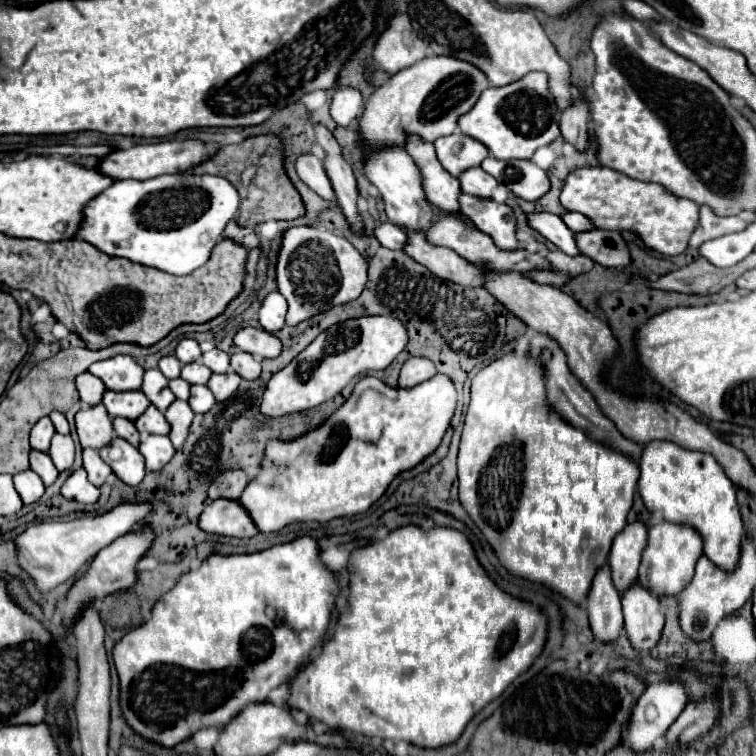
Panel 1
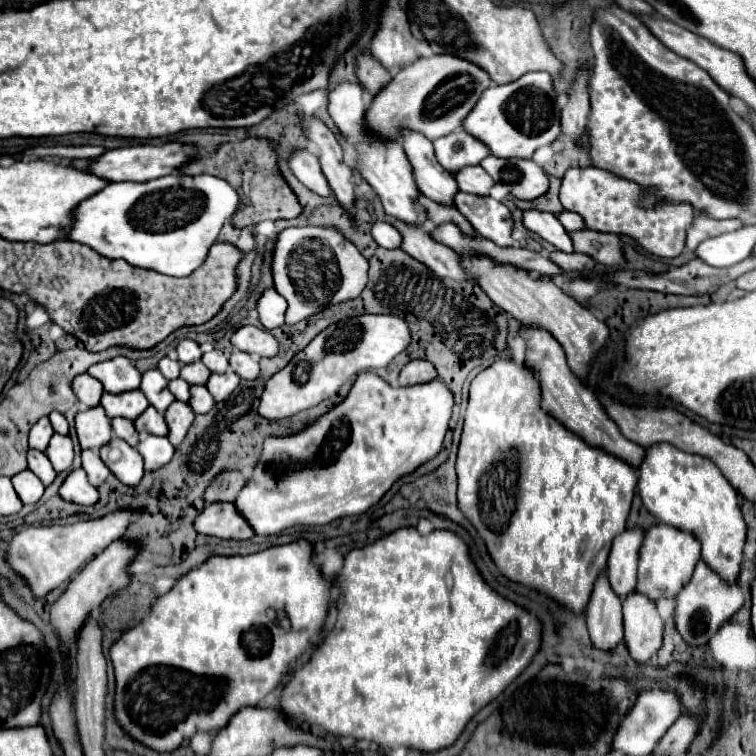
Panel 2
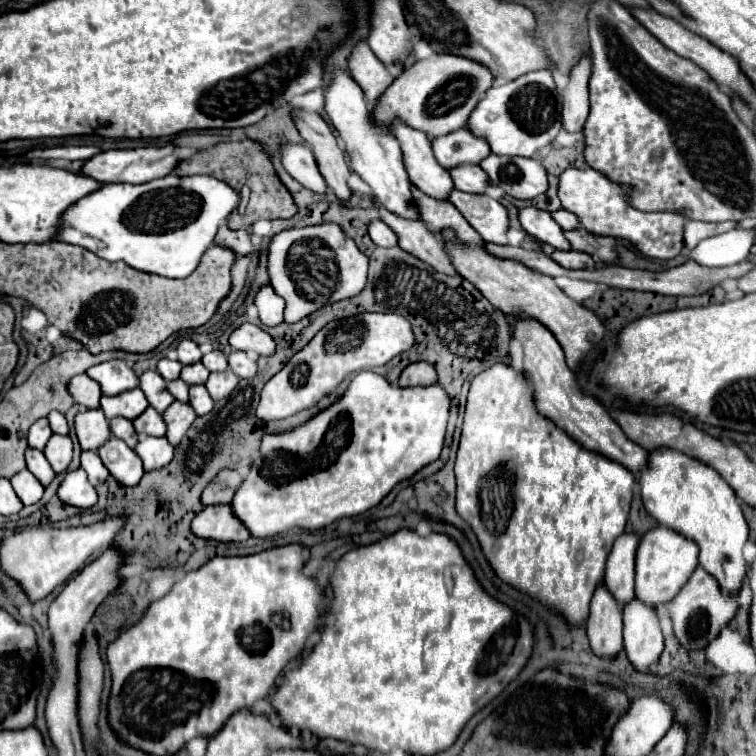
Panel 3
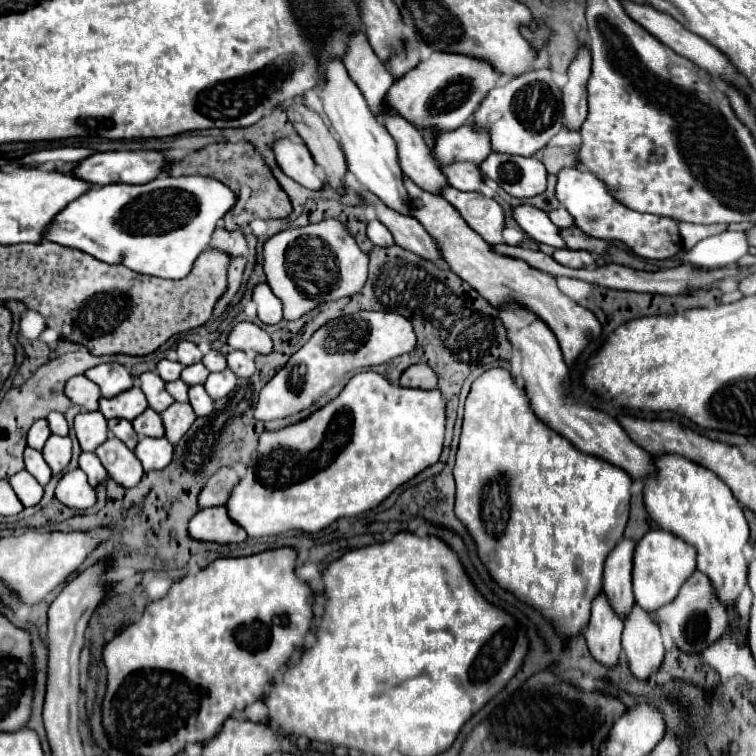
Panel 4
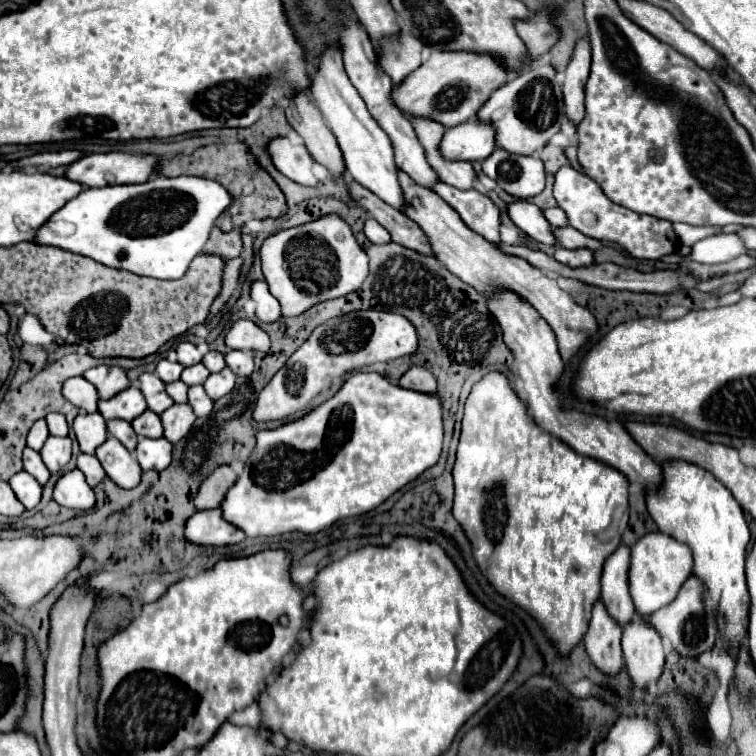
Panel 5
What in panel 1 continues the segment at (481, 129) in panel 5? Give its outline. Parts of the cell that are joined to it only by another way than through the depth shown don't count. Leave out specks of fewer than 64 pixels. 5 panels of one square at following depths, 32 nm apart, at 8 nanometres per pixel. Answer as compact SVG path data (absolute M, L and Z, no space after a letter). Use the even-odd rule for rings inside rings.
M462 132L442 136L434 142L434 146L440 164L454 178L460 178L460 172L466 172L468 168L480 166L482 160L488 156L488 148L484 144Z

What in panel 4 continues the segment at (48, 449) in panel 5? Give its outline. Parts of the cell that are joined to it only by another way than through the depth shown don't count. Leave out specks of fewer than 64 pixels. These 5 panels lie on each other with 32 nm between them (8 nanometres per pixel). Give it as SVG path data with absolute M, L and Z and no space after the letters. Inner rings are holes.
M50 436L48 444L42 448L42 456L54 474L62 472L72 458L72 440L68 436Z

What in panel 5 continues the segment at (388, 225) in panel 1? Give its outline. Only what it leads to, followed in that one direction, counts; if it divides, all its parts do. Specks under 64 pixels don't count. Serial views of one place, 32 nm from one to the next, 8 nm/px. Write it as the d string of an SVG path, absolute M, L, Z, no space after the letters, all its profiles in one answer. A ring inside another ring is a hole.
M366 220L364 224L364 234L372 244L390 244L392 238L388 236L388 230L382 224L376 224L376 220Z

